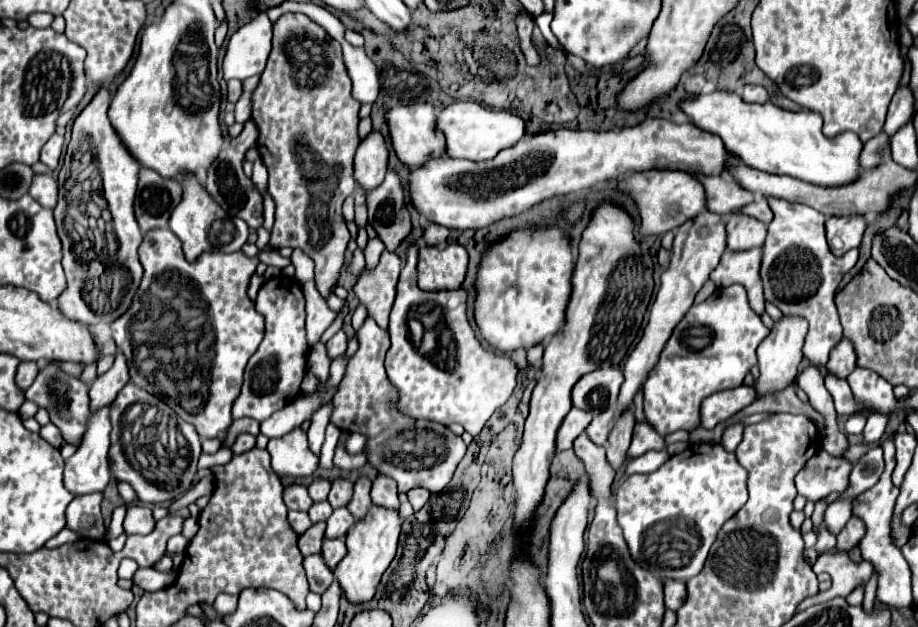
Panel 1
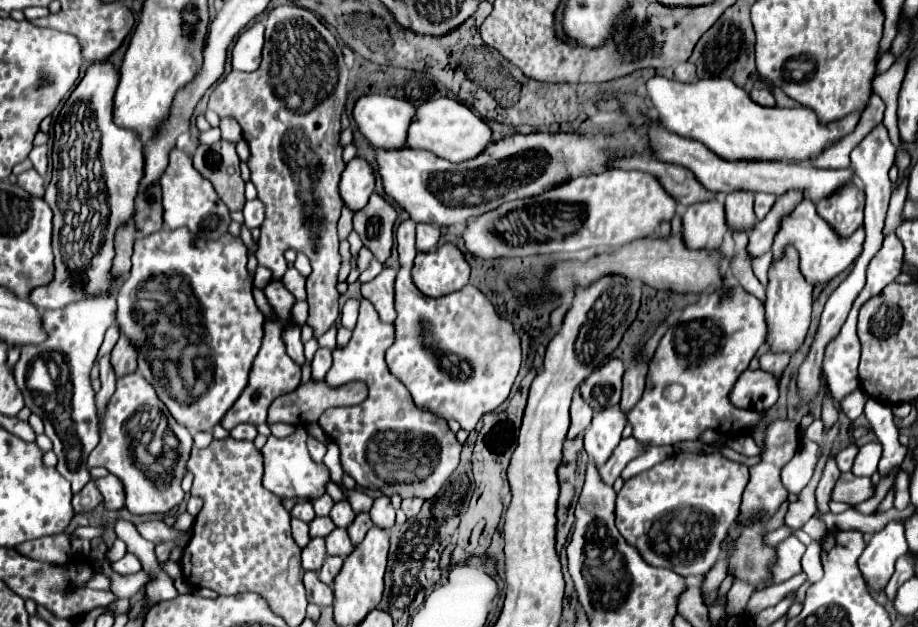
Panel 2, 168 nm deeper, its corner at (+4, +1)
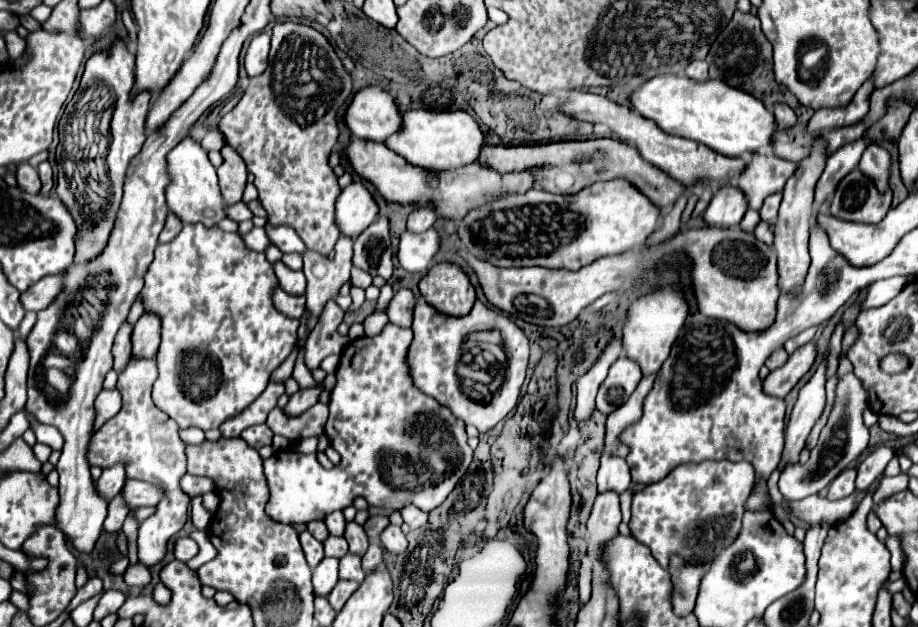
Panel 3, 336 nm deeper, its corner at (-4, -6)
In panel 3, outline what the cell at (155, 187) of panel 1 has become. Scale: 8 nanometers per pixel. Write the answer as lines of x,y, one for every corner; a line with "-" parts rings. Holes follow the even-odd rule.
168,213
168,219
166,219
166,225
164,225
164,231
160,233
160,243
168,243
172,241
182,229
182,221
174,215
174,213

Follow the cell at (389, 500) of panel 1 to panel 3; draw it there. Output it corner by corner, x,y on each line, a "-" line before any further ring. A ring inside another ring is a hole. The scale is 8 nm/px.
388,525
380,535
380,543
390,553
402,553
408,547
408,541
398,525

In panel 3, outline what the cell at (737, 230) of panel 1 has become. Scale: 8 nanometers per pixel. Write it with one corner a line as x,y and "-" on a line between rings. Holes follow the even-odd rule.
754,153
752,161
738,179
740,191
748,199
748,207
758,211
760,203
772,193
782,193
786,181
796,173
796,163
782,157

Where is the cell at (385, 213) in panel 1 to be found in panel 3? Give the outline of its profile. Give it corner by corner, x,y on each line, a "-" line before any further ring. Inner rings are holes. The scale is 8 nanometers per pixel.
380,215
370,227
366,227
354,241
354,259
352,263
372,277
380,275
382,279
392,277
392,243
390,243
390,219

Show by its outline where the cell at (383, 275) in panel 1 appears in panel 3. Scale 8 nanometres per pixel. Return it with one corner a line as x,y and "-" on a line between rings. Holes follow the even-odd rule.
398,289
394,291
394,297
390,299
386,307
388,319
398,327
410,327
412,325
412,309
414,309
414,295
410,289

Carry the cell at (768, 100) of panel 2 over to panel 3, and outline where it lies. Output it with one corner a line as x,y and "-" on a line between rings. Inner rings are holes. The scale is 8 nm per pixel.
774,103
772,111
774,111
780,127
792,127
796,123
796,113
786,103

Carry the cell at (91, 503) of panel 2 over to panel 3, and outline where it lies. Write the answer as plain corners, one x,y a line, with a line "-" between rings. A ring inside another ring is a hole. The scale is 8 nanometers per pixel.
114,465
114,467
102,471
102,477
96,481
96,491
100,493
100,497
110,501
120,493
120,489
124,487
124,481
126,481
124,467
122,465

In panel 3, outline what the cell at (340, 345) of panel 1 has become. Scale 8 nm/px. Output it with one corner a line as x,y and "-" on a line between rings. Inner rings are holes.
322,385
308,387
308,389
300,389
298,393
294,393
294,395
290,397
290,401
288,401
288,405
284,407
284,411
286,411
288,415
300,415
300,413
304,413
308,407
312,407
312,405
318,403
318,397
320,397
322,391
324,391

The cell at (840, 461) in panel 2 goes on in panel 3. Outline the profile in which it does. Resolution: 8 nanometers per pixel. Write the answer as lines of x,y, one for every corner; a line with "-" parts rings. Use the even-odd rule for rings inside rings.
846,469
842,471
828,487
828,499
840,499
840,497
846,497
850,495
856,487
854,487
854,481
856,481
856,469

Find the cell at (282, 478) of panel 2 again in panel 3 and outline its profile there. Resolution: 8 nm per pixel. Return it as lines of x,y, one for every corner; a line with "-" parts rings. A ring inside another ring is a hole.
388,323
378,335
360,337
348,343
340,357
336,385
330,391
330,419
326,423
326,437
342,455
342,461
334,469
324,469
316,455
302,455
292,449
282,449
268,457
264,461
264,475
270,487
266,513
274,521
296,525
324,519
328,513
342,511
344,507
352,505
356,495
362,495
374,507
402,509
406,505
416,505
418,509
430,513
452,493
460,477
468,471
472,449
466,443
464,423
412,385
404,363
410,341
412,329
400,329

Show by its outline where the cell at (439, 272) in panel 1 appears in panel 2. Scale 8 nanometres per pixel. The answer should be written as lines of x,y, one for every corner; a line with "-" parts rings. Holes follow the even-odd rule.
444,244
434,252
418,254
412,268
412,280
424,296
440,298
462,290
468,284
470,266
454,244

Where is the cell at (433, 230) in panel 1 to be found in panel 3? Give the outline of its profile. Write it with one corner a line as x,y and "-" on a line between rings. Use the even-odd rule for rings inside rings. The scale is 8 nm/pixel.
428,229
422,235
404,233
400,235
398,261
410,273
424,273
432,265
432,257
440,249
440,235
436,229

